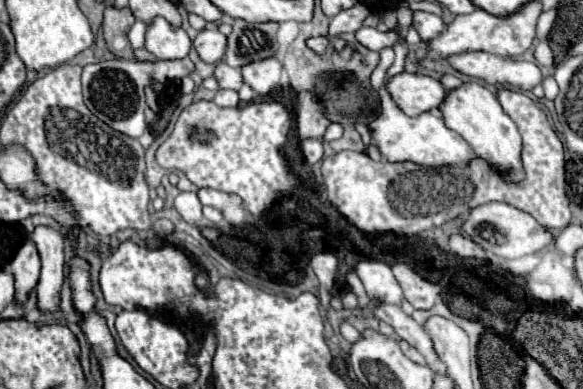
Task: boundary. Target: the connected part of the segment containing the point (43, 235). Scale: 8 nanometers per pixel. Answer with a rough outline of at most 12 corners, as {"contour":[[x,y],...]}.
{"contour":[[36,227],[32,241],[42,261],[38,309],[60,309],[64,285],[64,237]]}

